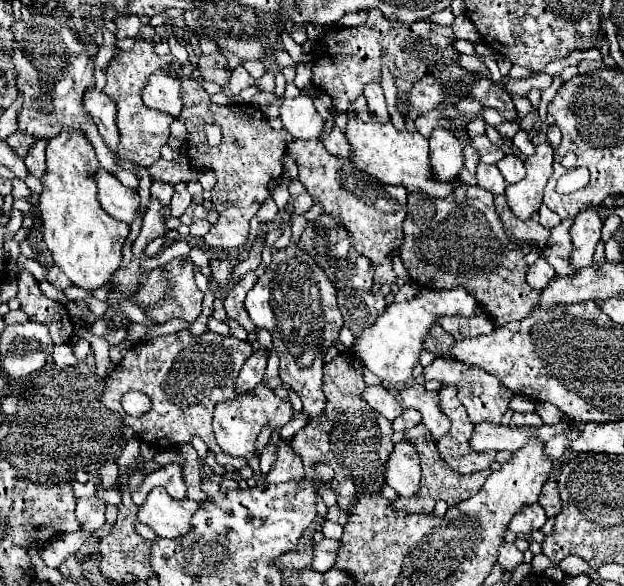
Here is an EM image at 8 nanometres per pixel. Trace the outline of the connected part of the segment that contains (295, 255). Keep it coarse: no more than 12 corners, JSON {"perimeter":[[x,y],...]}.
{"perimeter":[[301,244],[245,298],[279,376],[321,414],[323,354],[343,328],[335,284]]}

